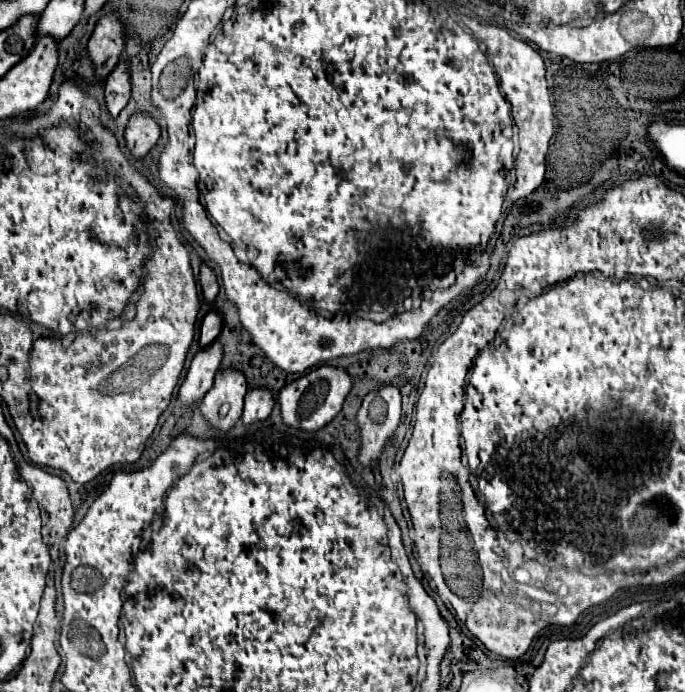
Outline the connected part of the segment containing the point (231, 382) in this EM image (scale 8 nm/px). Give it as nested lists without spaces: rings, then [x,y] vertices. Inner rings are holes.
[[[219,369],[215,375],[215,385],[201,401],[203,417],[221,431],[231,429],[241,419],[243,399],[247,391],[247,379],[239,369]],[[221,405],[229,405],[229,413],[225,417],[219,415]]]

